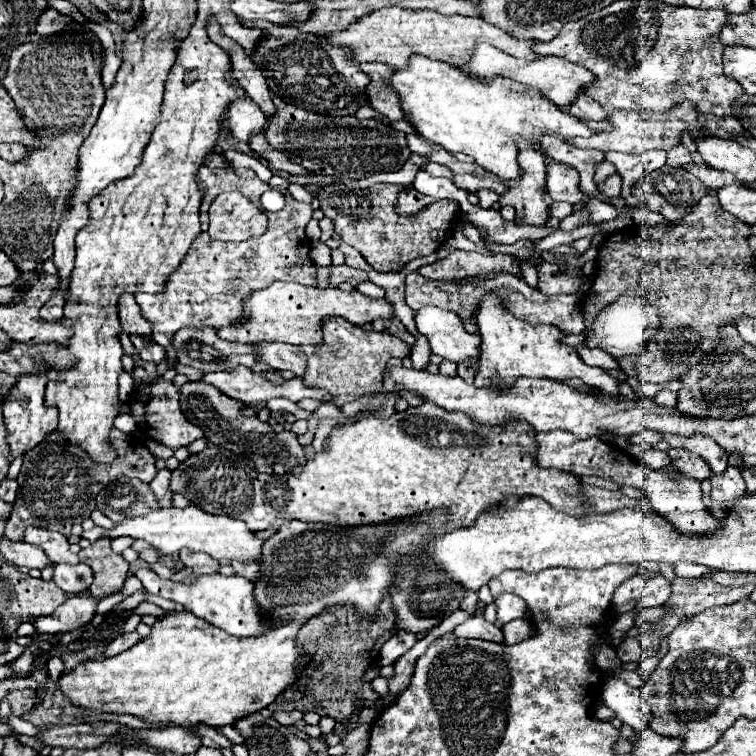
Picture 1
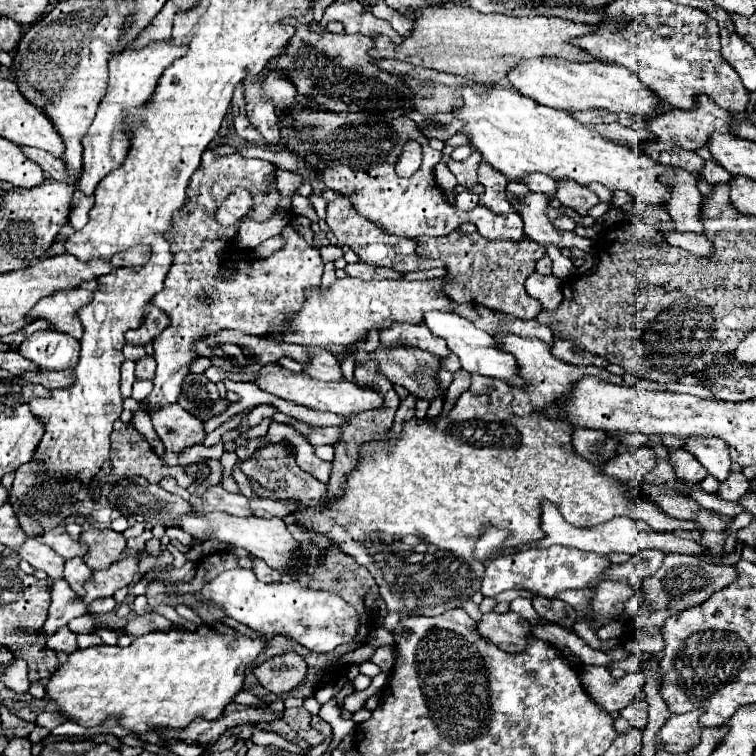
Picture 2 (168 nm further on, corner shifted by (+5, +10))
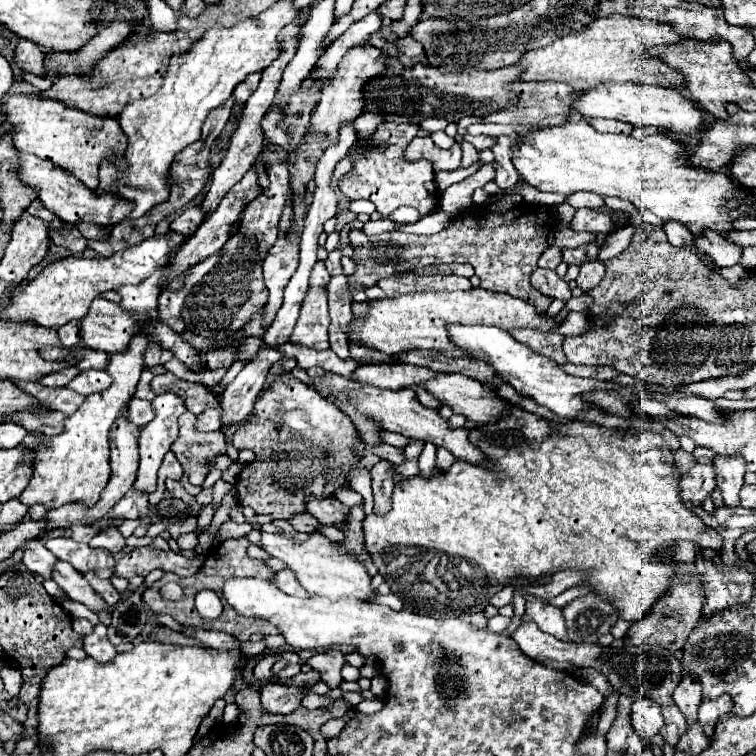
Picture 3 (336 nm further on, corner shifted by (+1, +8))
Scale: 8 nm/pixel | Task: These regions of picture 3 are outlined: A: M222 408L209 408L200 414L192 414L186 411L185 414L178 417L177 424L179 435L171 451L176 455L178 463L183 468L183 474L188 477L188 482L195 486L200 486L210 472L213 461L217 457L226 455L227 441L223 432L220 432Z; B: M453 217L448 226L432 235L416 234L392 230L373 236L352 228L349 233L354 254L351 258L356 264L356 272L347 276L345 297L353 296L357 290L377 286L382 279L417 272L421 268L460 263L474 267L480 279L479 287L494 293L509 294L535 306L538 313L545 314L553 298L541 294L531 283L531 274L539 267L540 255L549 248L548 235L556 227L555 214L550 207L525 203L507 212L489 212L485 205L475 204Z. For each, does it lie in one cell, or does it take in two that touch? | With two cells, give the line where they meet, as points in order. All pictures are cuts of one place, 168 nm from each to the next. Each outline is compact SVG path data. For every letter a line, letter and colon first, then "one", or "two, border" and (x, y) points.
A: two, border (196, 415), (194, 427), (199, 431), (219, 430)
B: one

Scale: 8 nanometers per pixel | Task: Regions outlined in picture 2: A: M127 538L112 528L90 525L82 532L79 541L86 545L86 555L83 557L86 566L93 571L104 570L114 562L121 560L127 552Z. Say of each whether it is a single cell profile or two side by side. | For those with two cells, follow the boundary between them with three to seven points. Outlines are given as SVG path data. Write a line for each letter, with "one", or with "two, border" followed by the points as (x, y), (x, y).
A: one

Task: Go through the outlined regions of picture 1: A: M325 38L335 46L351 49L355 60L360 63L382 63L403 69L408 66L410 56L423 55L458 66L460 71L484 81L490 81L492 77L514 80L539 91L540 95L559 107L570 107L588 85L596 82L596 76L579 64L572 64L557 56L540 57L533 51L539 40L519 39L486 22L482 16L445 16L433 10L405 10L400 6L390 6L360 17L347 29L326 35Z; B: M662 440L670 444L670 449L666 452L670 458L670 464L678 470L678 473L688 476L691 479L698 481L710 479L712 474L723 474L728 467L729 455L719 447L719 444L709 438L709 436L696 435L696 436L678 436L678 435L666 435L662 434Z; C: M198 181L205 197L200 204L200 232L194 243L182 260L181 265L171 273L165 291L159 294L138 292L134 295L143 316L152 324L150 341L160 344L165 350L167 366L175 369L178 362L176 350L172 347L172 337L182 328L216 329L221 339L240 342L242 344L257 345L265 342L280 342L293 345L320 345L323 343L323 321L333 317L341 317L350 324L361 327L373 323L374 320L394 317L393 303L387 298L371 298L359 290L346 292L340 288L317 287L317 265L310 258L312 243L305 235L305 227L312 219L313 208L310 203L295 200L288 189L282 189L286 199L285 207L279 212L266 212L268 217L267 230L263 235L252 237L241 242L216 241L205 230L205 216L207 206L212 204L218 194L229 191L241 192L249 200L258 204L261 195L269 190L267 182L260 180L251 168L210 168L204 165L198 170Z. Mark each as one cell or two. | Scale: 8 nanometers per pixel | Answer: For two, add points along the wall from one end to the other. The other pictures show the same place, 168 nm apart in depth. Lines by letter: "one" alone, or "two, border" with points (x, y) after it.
A: two, border (540, 57), (515, 57), (489, 43), (481, 42), (473, 48), (469, 59), (459, 66)
B: two, border (671, 448), (684, 448), (697, 454), (712, 473)
C: two, border (316, 287), (275, 280), (247, 297), (243, 303), (246, 316), (242, 322), (216, 329)

